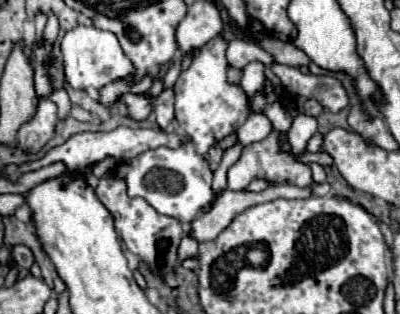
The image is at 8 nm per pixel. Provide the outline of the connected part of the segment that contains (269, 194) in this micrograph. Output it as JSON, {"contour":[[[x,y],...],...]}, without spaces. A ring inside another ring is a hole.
{"contour":[[[277,184],[271,186],[263,192],[233,192],[233,190],[225,190],[217,196],[213,208],[209,212],[199,214],[193,222],[191,222],[191,230],[193,230],[193,238],[197,242],[211,242],[215,240],[229,224],[231,220],[241,214],[243,210],[255,206],[255,204],[263,204],[263,202],[271,202],[277,198],[308,198],[312,195],[309,187],[299,188],[299,186],[291,186],[291,184]]]}

